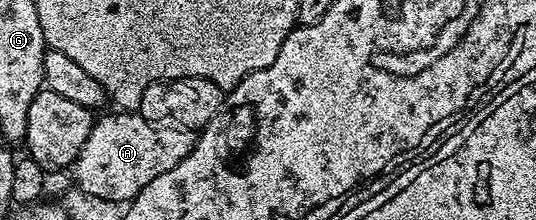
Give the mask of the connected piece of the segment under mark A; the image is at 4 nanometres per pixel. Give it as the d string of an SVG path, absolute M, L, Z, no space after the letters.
M115 113L96 118L91 126L89 141L73 164L74 186L94 197L110 201L135 199L149 181L169 173L173 165L181 165L193 149L197 135L194 130L172 125L150 123L138 113Z

